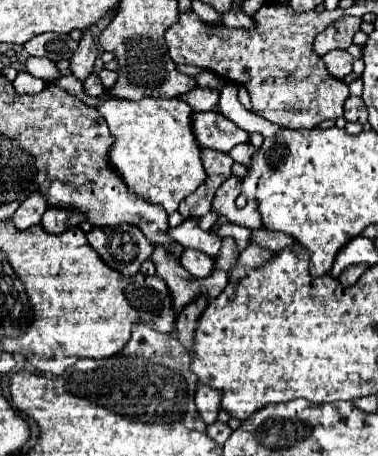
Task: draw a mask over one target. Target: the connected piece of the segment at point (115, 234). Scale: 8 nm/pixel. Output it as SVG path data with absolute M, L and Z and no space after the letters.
M131 224L107 228L95 226L91 232L87 232L87 240L107 266L125 276L137 274L141 264L153 252L151 242L147 242L143 232Z

